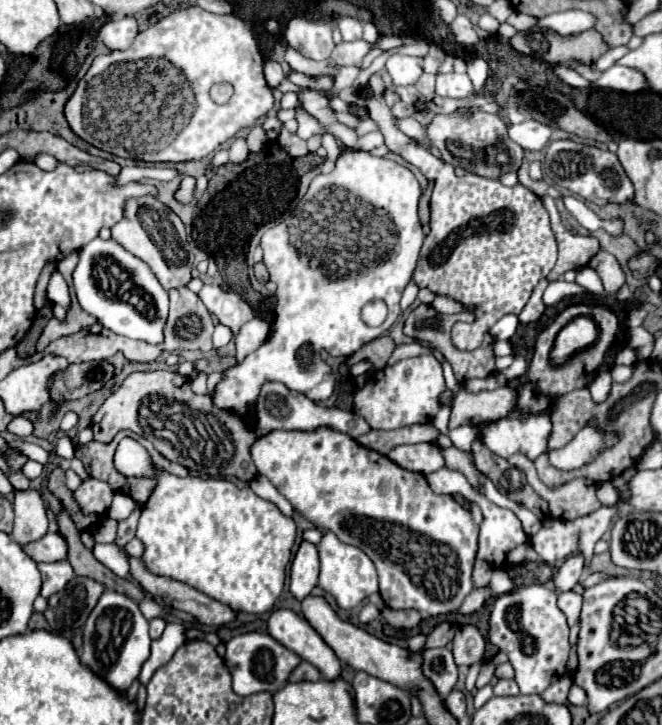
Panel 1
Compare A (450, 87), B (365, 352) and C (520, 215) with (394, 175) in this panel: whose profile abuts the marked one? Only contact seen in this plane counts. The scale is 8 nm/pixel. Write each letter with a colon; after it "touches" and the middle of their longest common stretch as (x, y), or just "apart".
A: apart
B: touches (365, 343)
C: touches (419, 256)

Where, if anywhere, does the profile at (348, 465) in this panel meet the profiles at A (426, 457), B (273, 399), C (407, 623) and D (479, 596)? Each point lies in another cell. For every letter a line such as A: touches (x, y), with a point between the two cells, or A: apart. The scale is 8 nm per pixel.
A: touches (403, 467)
B: touches (310, 429)
C: touches (407, 608)
D: touches (464, 598)

